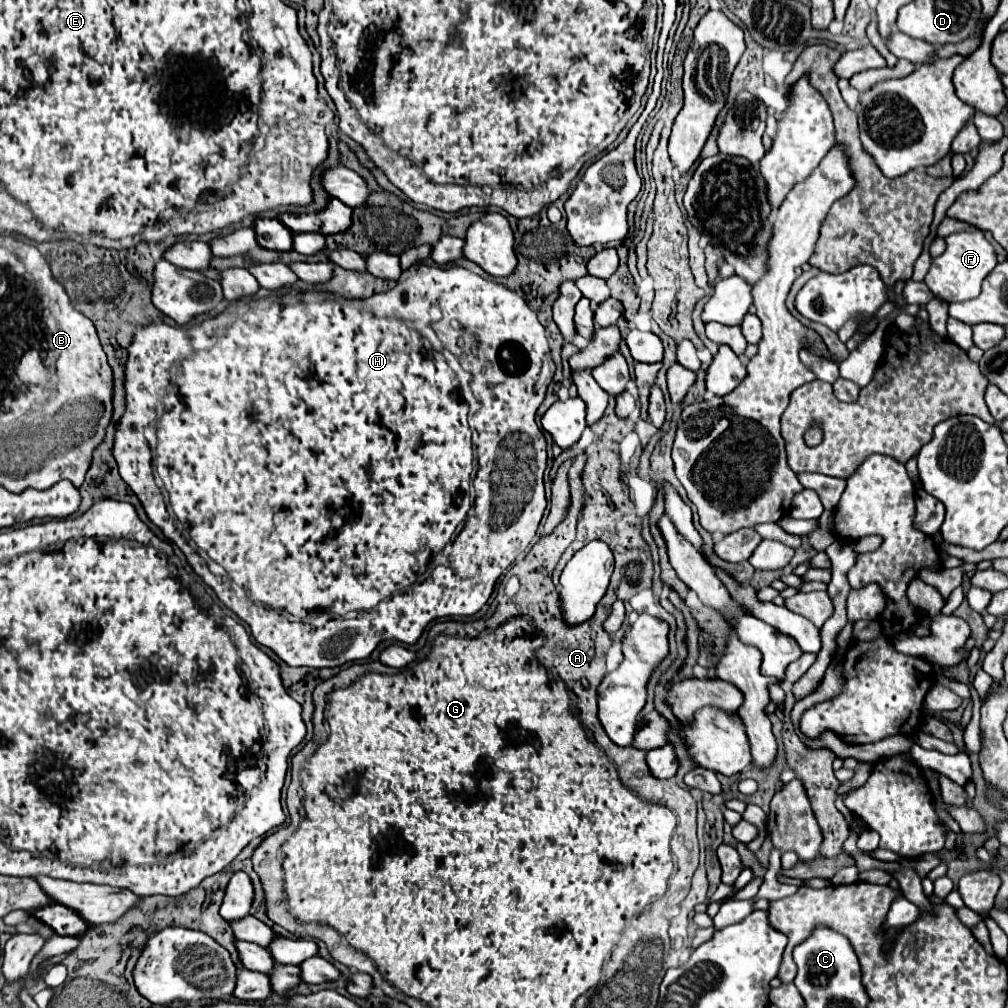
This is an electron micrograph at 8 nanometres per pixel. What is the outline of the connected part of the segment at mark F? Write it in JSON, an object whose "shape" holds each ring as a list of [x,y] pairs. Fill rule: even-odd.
{"shape":[[[973,230],[973,232],[953,232],[945,238],[947,242],[947,250],[939,256],[933,258],[931,268],[925,276],[925,284],[929,286],[929,290],[933,290],[933,294],[937,298],[945,298],[945,300],[967,300],[967,298],[975,298],[981,290],[981,282],[983,278],[995,268],[997,264],[997,256],[993,246],[985,240],[983,232]]]}

